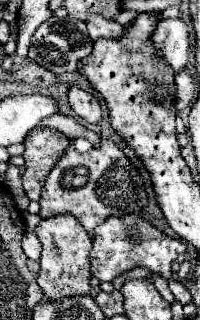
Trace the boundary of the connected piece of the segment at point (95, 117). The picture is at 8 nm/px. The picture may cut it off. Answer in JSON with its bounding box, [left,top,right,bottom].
[69,85,101,123]

